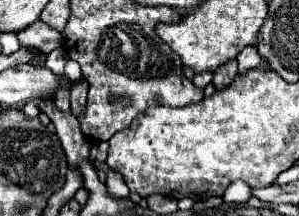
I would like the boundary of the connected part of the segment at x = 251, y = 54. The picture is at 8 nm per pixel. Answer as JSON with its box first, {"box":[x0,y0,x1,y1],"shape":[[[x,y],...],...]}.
{"box":[237,47,263,75],"shape":[[[255,47],[243,49],[243,51],[239,53],[239,57],[237,57],[237,63],[239,63],[239,73],[241,73],[241,75],[245,75],[249,69],[255,69],[255,67],[263,65],[261,55],[257,53],[257,49],[255,49]]]}

